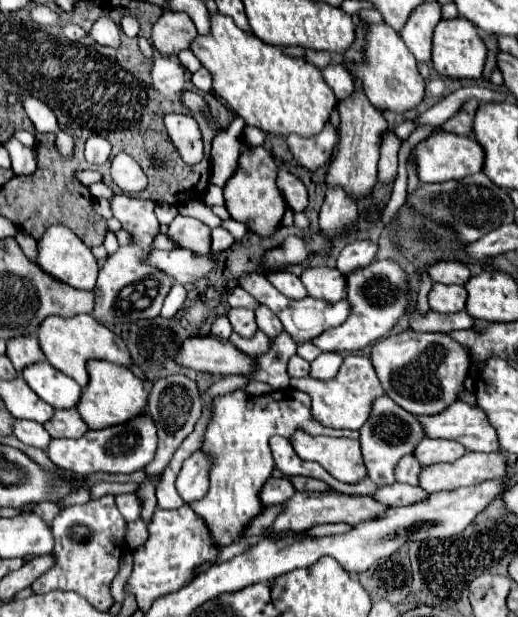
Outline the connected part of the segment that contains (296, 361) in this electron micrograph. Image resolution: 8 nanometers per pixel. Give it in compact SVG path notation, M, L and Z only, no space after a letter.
M294 355L288 361L288 375L290 377L306 377L308 369L310 369L310 363L306 359L302 359L300 355Z

